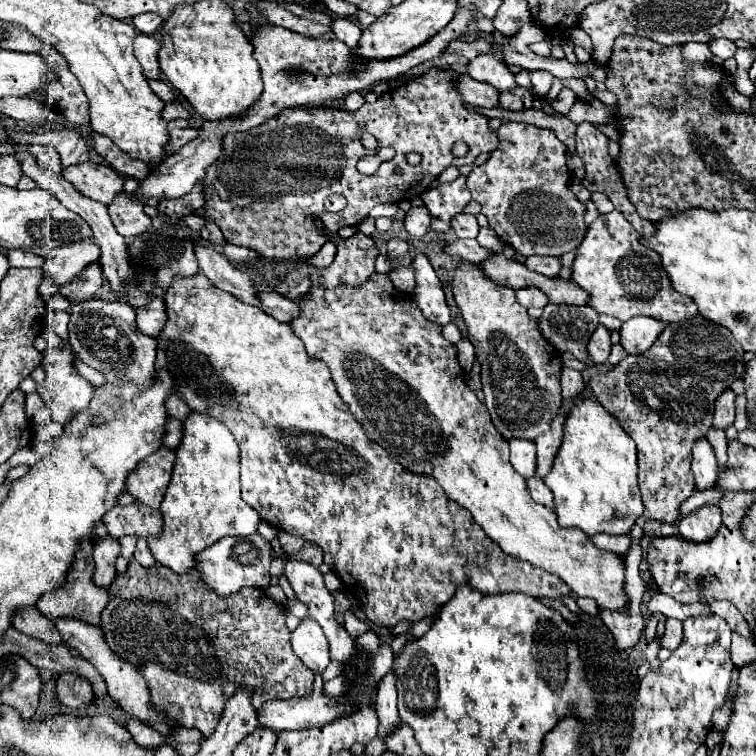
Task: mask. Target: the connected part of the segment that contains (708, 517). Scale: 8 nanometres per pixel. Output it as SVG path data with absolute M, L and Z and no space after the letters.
M702 505L700 509L692 511L690 515L678 521L680 537L696 543L712 539L718 533L720 525L722 525L722 519L720 519L718 505Z

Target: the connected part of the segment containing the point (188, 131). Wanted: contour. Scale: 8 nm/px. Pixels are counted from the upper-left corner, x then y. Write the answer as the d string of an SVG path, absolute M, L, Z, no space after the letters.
M188 125L188 127L184 127L184 129L174 129L174 131L170 131L170 141L164 145L164 151L166 151L168 155L174 155L174 153L180 151L188 141L192 141L194 137L198 137L198 135L194 135L194 131L196 131L196 129L192 129L192 125Z

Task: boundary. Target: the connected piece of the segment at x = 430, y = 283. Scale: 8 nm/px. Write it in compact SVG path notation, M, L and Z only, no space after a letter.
M418 253L412 265L414 265L414 275L416 275L416 287L412 293L416 305L420 307L426 319L446 325L450 321L450 309L446 305L440 279L434 273L428 257Z

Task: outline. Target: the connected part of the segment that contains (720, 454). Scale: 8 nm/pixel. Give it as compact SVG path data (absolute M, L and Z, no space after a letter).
M712 427L708 431L708 441L712 443L712 447L716 449L716 457L718 457L718 465L726 463L726 431L720 431L716 427Z

